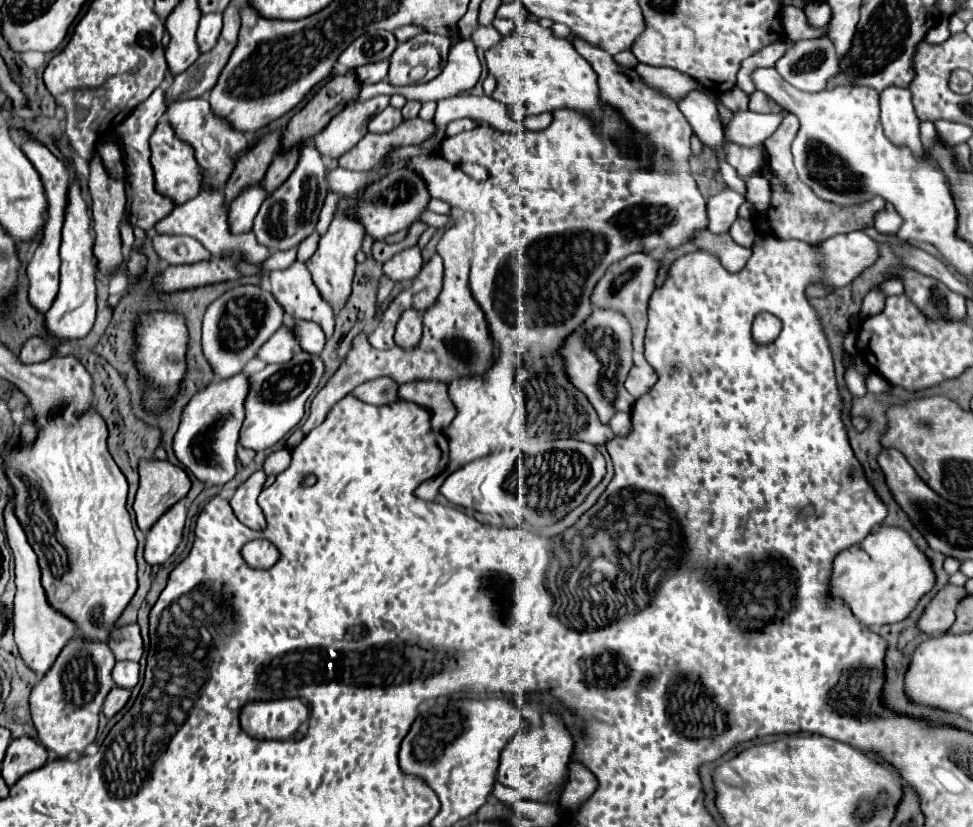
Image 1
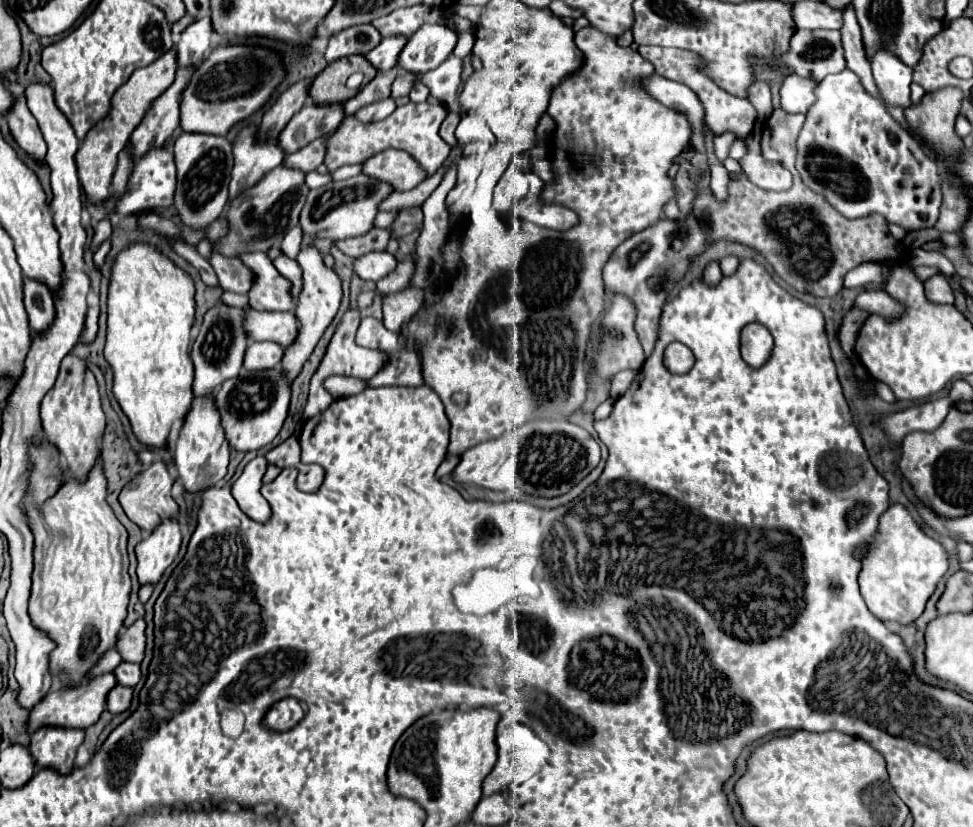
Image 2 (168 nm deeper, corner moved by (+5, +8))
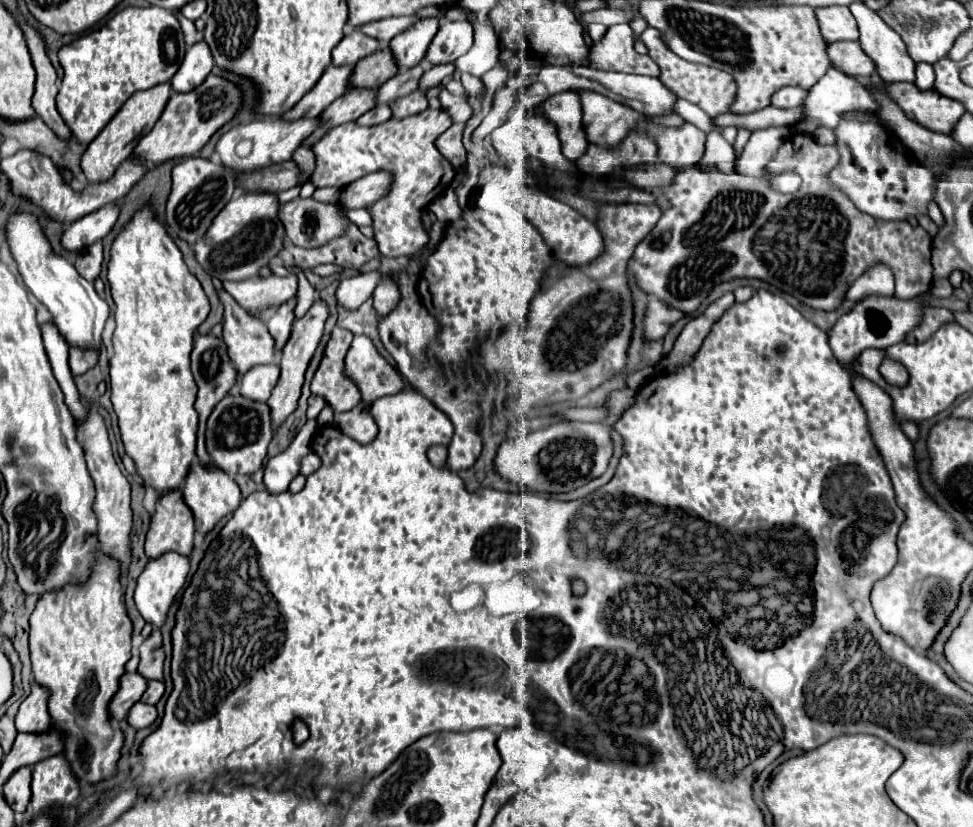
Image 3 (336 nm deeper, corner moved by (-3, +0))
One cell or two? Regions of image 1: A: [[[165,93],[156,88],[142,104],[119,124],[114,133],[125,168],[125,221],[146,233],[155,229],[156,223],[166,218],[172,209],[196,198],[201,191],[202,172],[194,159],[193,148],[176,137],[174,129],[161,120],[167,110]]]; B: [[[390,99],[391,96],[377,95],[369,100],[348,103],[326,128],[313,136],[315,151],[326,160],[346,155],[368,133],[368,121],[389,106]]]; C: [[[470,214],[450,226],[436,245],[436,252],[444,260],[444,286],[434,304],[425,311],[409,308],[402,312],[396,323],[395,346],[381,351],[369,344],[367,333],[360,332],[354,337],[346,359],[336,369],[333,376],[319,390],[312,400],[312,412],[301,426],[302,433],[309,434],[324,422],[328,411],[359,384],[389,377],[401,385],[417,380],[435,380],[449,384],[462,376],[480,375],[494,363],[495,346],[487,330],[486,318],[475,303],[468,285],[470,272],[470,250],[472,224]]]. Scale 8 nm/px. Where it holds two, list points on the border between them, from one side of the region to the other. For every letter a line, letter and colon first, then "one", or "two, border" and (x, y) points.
A: two, border (161, 120), (148, 140), (153, 188), (175, 206)
B: one
C: two, border (422, 311), (422, 333), (419, 342), (409, 348), (395, 345)

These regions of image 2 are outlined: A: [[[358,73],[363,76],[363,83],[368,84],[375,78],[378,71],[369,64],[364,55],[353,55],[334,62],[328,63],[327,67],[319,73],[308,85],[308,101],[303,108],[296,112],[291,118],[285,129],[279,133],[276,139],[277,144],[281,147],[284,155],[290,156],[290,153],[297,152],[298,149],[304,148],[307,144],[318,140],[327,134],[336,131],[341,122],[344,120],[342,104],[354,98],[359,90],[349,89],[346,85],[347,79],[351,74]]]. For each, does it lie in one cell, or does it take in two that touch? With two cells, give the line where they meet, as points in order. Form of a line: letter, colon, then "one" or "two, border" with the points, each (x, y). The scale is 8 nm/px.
A: two, border (309, 100), (318, 105), (341, 104)

